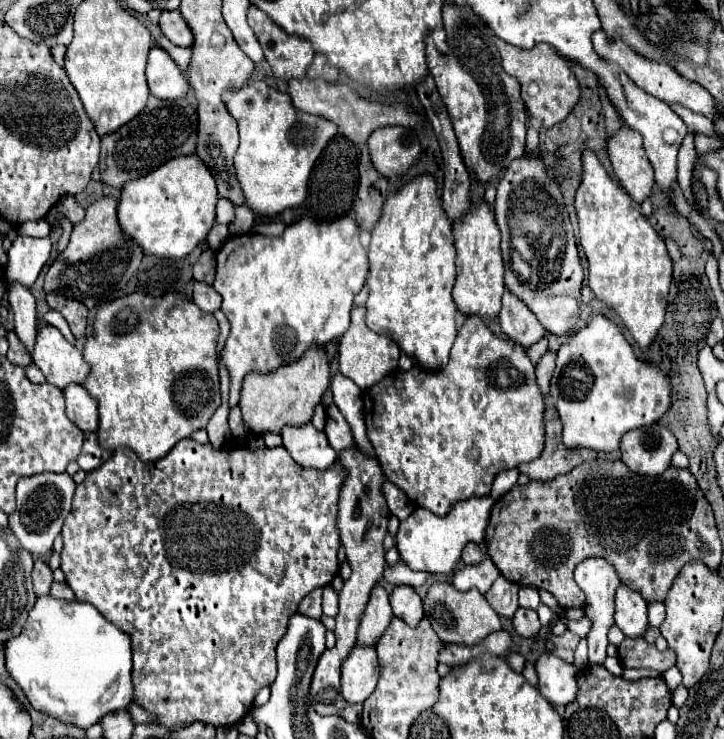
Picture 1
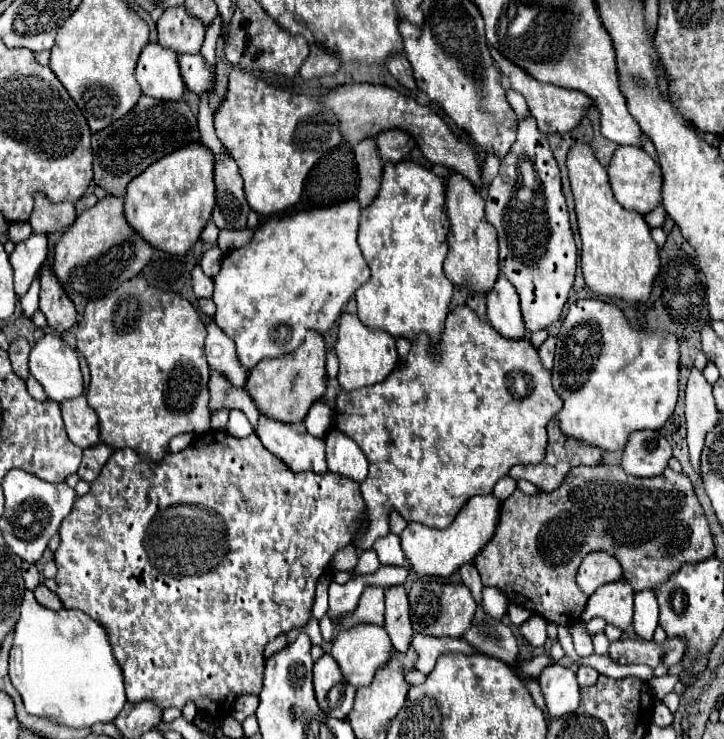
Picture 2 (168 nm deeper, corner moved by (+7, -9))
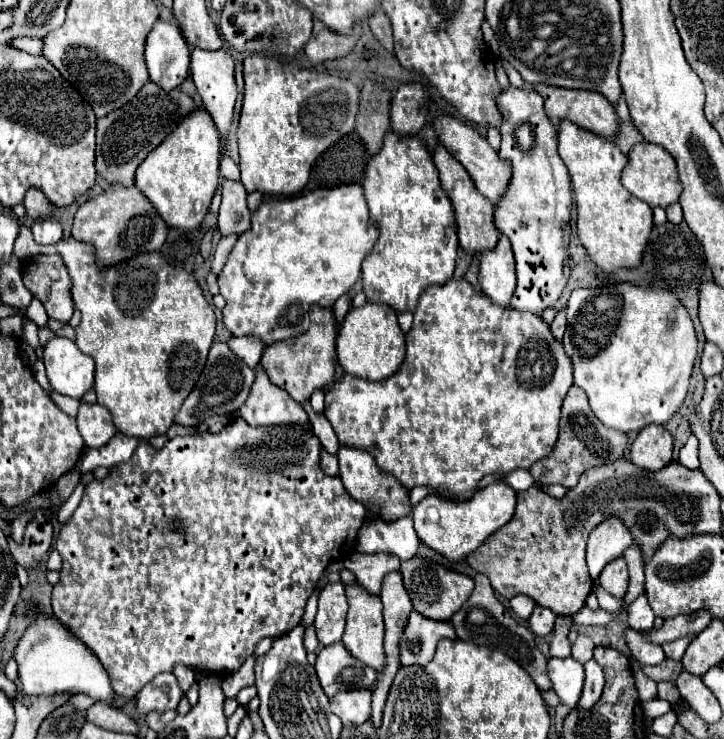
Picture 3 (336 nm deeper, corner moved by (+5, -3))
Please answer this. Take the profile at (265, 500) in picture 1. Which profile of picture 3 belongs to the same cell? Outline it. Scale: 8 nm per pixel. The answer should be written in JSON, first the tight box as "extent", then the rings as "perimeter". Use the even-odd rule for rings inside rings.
{"extent":[53,418,367,698],"perimeter":[[[235,418],[219,434],[175,436],[161,450],[155,450],[141,440],[135,454],[127,462],[115,466],[107,478],[87,484],[81,504],[61,526],[57,536],[57,552],[63,558],[63,568],[61,580],[53,588],[53,612],[57,620],[79,640],[83,640],[101,660],[109,674],[111,688],[117,694],[133,698],[149,680],[153,680],[153,676],[171,672],[175,662],[201,668],[209,674],[227,674],[227,670],[237,672],[237,668],[253,654],[259,640],[277,638],[299,626],[305,604],[315,590],[321,572],[325,572],[333,560],[341,560],[353,552],[357,532],[367,516],[365,506],[357,504],[345,492],[341,478],[327,476],[321,470],[321,450],[323,446],[319,438],[305,426],[253,428],[245,424],[245,420]]]}

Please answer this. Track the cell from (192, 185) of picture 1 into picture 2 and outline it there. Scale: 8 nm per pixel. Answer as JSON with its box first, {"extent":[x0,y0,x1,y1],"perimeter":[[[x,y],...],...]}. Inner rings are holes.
{"extent":[125,146,215,256],"perimeter":[[[187,146],[187,150],[175,150],[175,154],[161,158],[151,166],[151,170],[145,170],[139,178],[129,182],[125,194],[127,224],[155,250],[163,250],[173,256],[187,254],[211,218],[215,204],[211,174],[211,154],[207,154],[203,146]]]}

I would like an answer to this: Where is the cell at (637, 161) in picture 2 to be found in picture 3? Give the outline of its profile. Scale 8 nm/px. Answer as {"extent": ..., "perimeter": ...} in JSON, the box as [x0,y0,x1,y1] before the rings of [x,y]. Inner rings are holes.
{"extent":[621,142,681,208],"perimeter":[[[641,142],[641,144],[633,146],[633,150],[629,152],[629,164],[623,170],[621,182],[633,196],[641,198],[643,202],[647,202],[651,206],[667,208],[667,206],[675,204],[681,196],[681,182],[677,176],[675,158],[665,148],[661,148],[657,144],[649,144],[649,142]]]}

